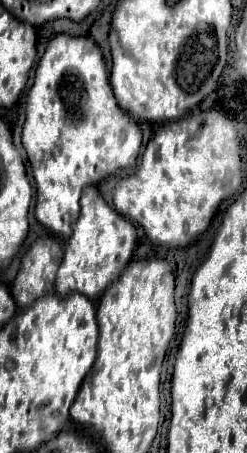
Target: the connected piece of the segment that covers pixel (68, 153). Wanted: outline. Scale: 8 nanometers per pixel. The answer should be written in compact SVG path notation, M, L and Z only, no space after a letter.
M57 34L49 40L45 54L35 70L33 86L27 94L27 114L23 124L23 146L27 150L29 164L37 186L35 216L37 220L59 238L67 240L73 230L73 222L79 218L79 198L85 186L101 182L107 174L133 166L141 148L141 128L129 118L125 110L117 106L113 90L107 78L107 66L101 50L87 36Z

